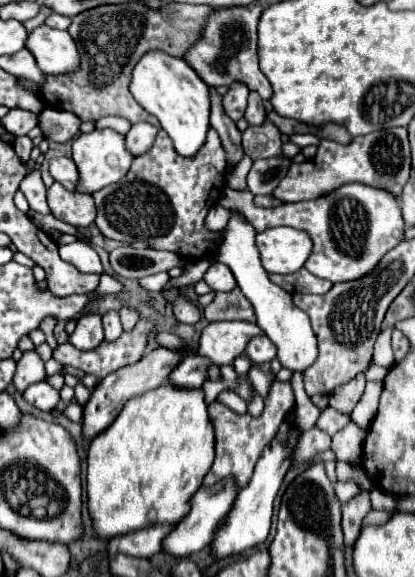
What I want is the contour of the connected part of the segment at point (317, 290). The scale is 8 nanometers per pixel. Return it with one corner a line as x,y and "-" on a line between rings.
304,267
290,275
270,275
270,279
280,285
288,293
308,293
308,295
324,295
330,291
332,283
326,279
320,279
306,271

